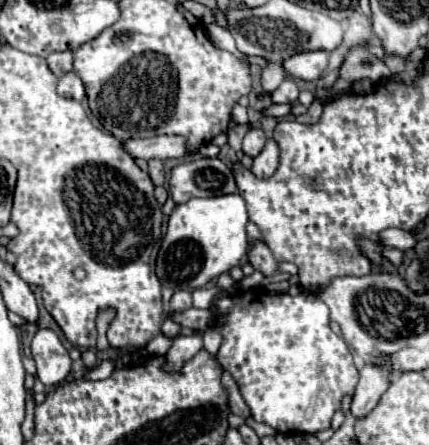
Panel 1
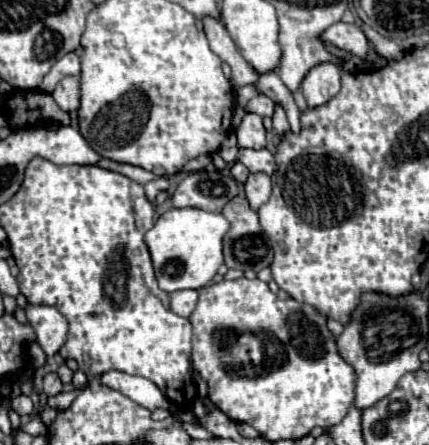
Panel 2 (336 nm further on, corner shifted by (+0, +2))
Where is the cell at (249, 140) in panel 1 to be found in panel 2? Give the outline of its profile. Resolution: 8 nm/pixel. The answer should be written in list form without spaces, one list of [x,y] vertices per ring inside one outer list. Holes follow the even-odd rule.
[[[239,150],[237,160],[243,162],[249,172],[265,172],[265,174],[273,174],[275,170],[275,158],[269,150]]]

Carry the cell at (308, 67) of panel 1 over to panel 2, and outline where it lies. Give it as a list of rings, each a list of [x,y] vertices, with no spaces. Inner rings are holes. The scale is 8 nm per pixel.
[[[323,62],[309,70],[301,84],[301,92],[309,104],[309,108],[317,108],[325,102],[329,102],[341,88],[341,68]]]

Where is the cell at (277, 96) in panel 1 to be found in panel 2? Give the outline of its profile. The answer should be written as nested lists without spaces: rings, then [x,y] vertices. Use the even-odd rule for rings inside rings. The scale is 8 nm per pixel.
[[[255,96],[253,100],[247,102],[245,110],[251,112],[251,114],[259,114],[259,116],[273,116],[273,108],[275,108],[275,102],[267,96]]]

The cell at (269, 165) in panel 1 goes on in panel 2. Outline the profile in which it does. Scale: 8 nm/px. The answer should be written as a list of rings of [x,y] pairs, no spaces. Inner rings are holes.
[[[249,174],[249,180],[245,182],[245,194],[251,204],[251,208],[257,212],[259,206],[263,206],[271,196],[271,180],[267,174]]]

